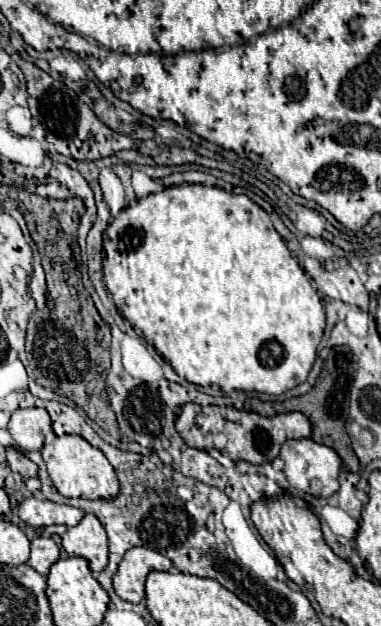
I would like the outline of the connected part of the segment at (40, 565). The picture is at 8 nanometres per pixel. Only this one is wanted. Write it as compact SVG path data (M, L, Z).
M35 537L31 541L31 557L27 561L27 565L31 565L37 573L47 575L49 567L59 559L59 547L51 537Z

